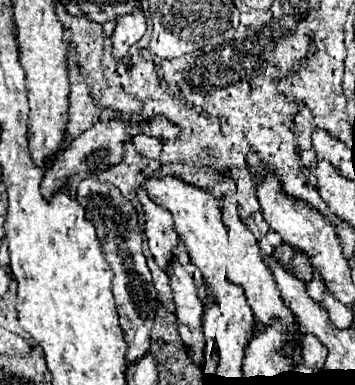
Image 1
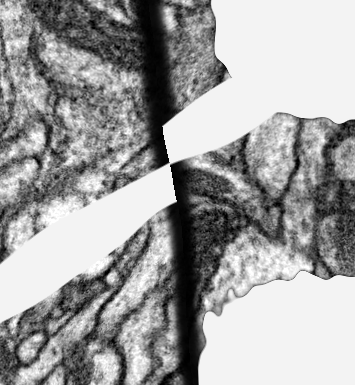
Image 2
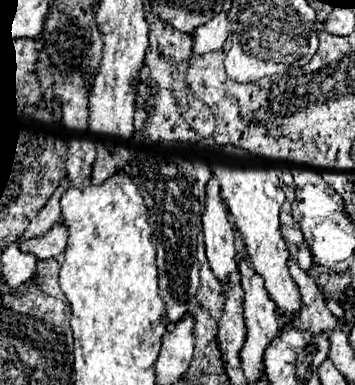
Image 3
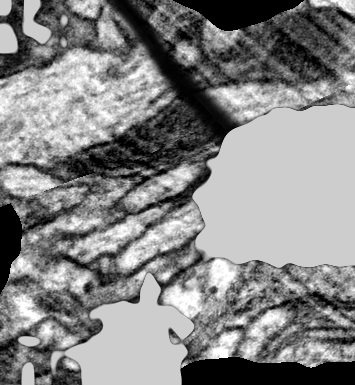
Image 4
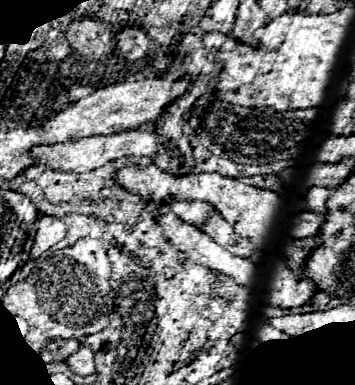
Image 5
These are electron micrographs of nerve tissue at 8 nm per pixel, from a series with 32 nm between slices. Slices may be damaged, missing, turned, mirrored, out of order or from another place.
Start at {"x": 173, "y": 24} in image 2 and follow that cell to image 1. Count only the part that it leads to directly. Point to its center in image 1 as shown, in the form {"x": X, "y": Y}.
{"x": 130, "y": 30}

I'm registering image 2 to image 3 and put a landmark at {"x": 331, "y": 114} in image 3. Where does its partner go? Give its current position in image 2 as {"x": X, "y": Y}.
{"x": 86, "y": 64}

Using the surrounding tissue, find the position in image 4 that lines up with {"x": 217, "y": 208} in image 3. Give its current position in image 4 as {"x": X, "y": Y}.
{"x": 199, "y": 170}

